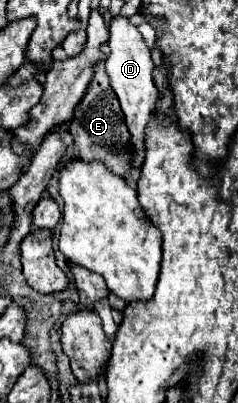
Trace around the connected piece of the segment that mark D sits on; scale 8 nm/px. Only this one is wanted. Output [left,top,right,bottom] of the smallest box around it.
[106,17,158,169]

